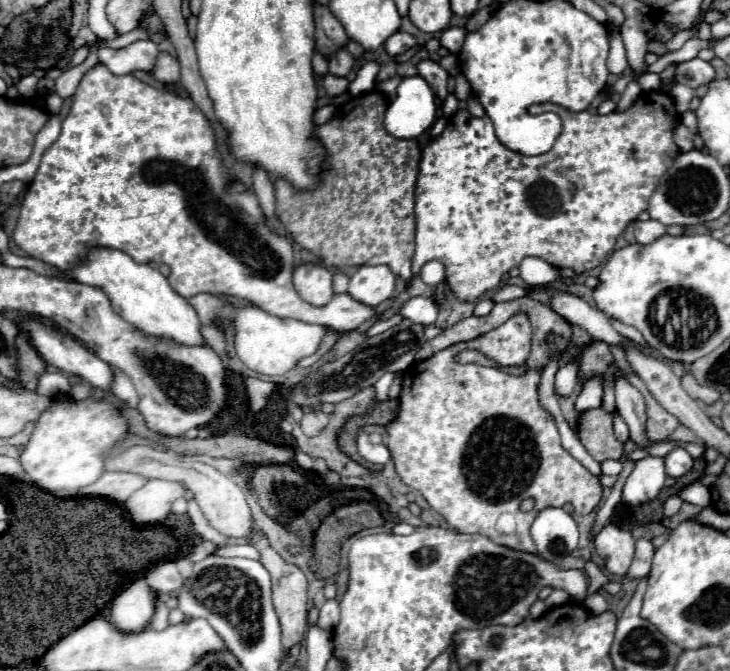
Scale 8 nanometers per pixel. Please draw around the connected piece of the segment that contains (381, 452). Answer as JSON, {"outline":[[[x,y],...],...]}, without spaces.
{"outline":[[[360,432],[358,434],[358,452],[364,460],[372,462],[372,464],[388,464],[390,462],[390,450],[384,446],[384,444],[370,444],[368,440],[368,434]]]}

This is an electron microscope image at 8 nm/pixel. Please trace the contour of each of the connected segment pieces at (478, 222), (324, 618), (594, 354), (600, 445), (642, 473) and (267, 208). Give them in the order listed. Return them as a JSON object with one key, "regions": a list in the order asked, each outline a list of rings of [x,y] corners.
{"regions":[[[[656,90],[656,92],[642,92],[638,96],[638,100],[626,112],[612,112],[608,116],[590,114],[586,110],[574,114],[574,112],[568,112],[566,108],[560,108],[558,104],[534,104],[529,107],[528,111],[531,114],[556,112],[562,118],[562,132],[560,132],[560,136],[556,138],[552,150],[546,152],[546,154],[542,154],[542,156],[524,156],[524,154],[518,154],[514,150],[508,150],[496,138],[492,120],[488,116],[474,118],[468,110],[458,110],[450,118],[450,122],[446,124],[444,132],[438,138],[434,138],[424,148],[424,152],[422,152],[420,174],[418,174],[418,182],[416,182],[416,252],[414,252],[414,260],[412,260],[412,274],[414,276],[420,274],[420,268],[428,260],[440,260],[446,266],[446,282],[448,282],[448,288],[452,290],[454,298],[460,300],[460,302],[476,302],[484,292],[496,288],[500,284],[502,276],[508,270],[512,270],[514,266],[518,266],[522,262],[522,258],[526,258],[526,256],[538,256],[538,258],[546,260],[548,264],[552,264],[556,268],[572,268],[576,274],[582,274],[582,272],[588,272],[588,270],[598,268],[606,260],[606,256],[612,252],[618,234],[622,234],[624,228],[640,212],[646,210],[648,198],[656,190],[656,184],[658,184],[660,176],[668,170],[668,164],[672,164],[672,160],[680,152],[678,146],[672,140],[672,126],[676,124],[678,112],[674,108],[672,96],[666,94],[666,92],[660,92],[660,90]]],[[[326,600],[326,604],[320,608],[320,620],[318,626],[324,630],[334,630],[340,620],[340,608],[336,600]]],[[[592,342],[580,352],[580,374],[584,378],[604,374],[610,362],[612,362],[610,348],[604,342]]],[[[604,408],[586,410],[578,418],[578,434],[580,442],[586,446],[590,456],[598,462],[608,458],[618,460],[622,450],[616,450],[616,436],[612,432],[612,414],[604,412]]],[[[648,456],[644,460],[638,460],[632,474],[628,476],[628,480],[624,484],[622,500],[628,506],[638,506],[638,504],[650,502],[662,490],[664,480],[666,480],[664,458]]],[[[254,168],[254,192],[260,200],[262,212],[268,218],[276,218],[276,198],[274,198],[274,186],[268,178],[268,174],[262,168]]]]}

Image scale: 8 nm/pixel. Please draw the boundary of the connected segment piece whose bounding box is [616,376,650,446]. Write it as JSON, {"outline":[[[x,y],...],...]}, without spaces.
{"outline":[[[616,378],[616,410],[624,418],[630,428],[630,438],[638,446],[648,446],[650,440],[646,438],[646,414],[644,414],[644,398],[642,394],[624,378]]]}

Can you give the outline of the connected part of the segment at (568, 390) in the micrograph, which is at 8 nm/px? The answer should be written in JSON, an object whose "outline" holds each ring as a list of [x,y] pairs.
{"outline":[[[578,358],[568,360],[556,374],[556,390],[564,396],[570,396],[574,390],[574,382],[576,382],[576,374],[578,374]]]}

